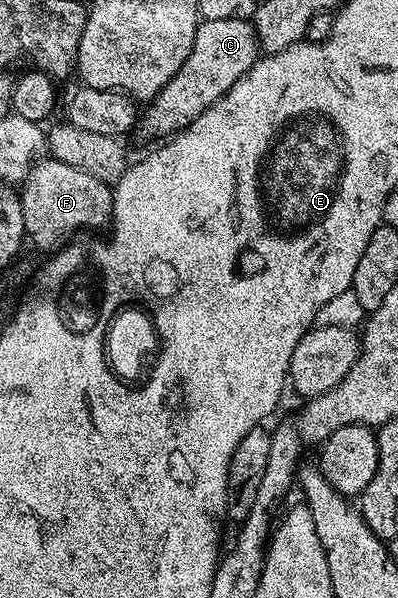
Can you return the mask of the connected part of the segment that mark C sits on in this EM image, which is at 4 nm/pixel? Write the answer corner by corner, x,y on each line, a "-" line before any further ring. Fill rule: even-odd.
235,17
220,21
202,19
199,22
196,37
192,41
192,51
188,53
188,57
182,68
176,73
176,77
172,77
172,81
168,81
168,85
164,85
164,89
160,89
160,93
156,93
156,97
145,104
136,124
137,134
142,134
146,139
158,139
154,141
162,141
167,137
177,135
192,121
196,121
196,117
200,117
200,113
204,113
212,104
220,101
220,97
224,97
224,93
228,93
228,89
232,89
232,85
236,85
236,81
240,81
240,77
244,77
244,73
248,73
248,69
252,69
252,65
260,57
260,48
253,22
249,18
242,18

